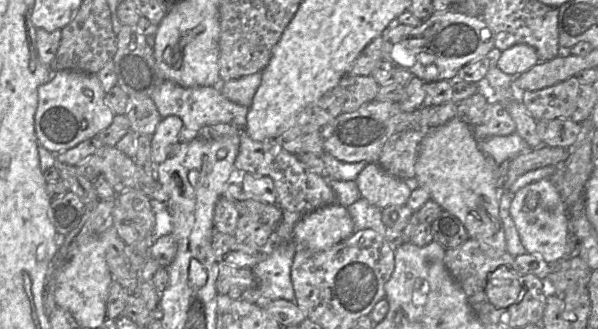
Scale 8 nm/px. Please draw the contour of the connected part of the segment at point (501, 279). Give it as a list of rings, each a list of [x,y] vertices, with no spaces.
[[[499,266],[489,274],[485,288],[489,302],[497,309],[518,303],[526,293],[519,279],[507,266]]]

